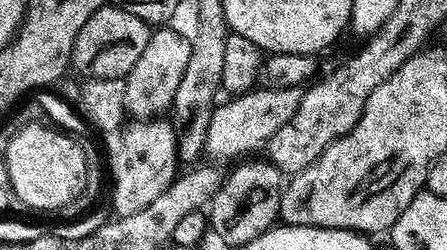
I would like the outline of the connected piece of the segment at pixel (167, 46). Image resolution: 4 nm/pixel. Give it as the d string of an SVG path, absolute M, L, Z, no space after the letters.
M168 28L154 29L147 40L147 48L143 48L139 60L135 60L135 68L131 68L131 72L123 79L124 109L137 116L149 116L172 107L175 88L179 88L179 80L183 80L187 60L191 60L191 44L188 40Z

